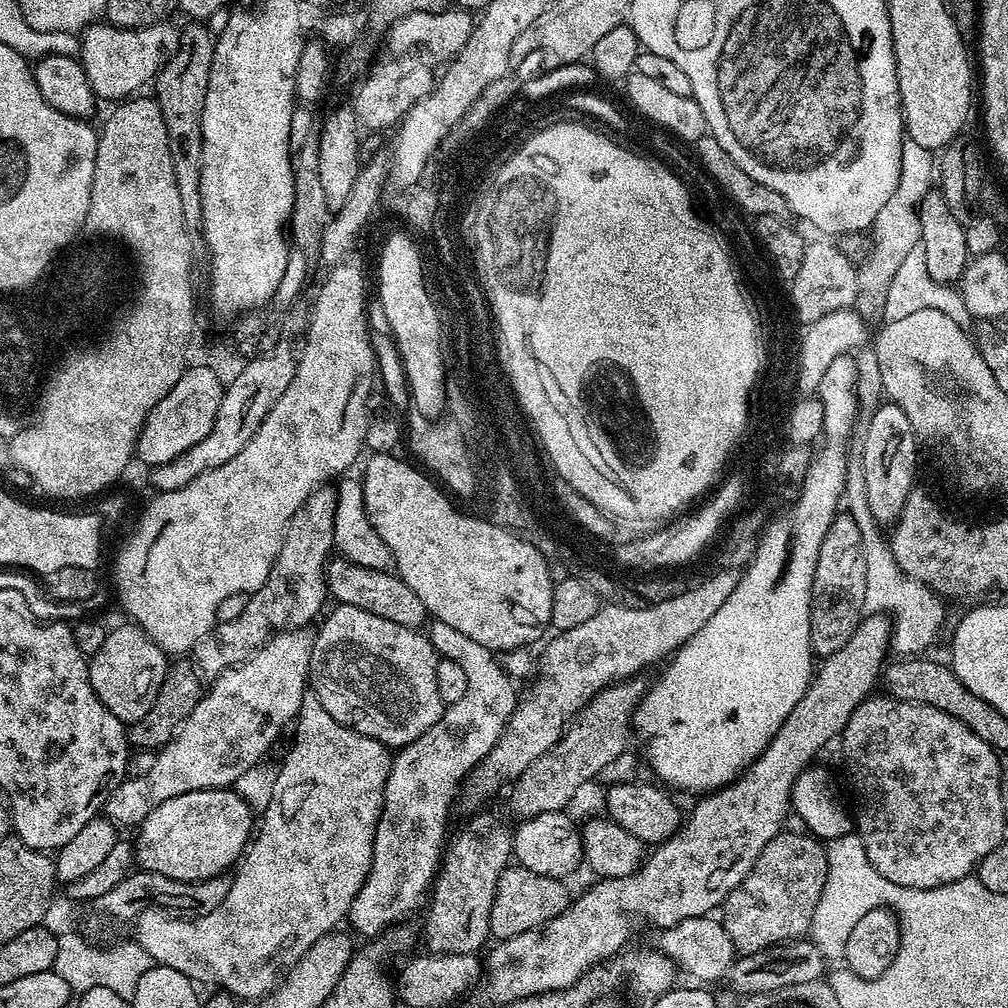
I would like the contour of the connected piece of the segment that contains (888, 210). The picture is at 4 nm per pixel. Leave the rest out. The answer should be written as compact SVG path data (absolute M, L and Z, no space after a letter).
M905 139L902 148L902 166L899 167L899 182L895 187L894 192L891 194L889 201L882 206L882 209L878 210L878 214L875 216L875 222L870 229L870 235L872 235L872 248L866 258L861 262L856 274L856 290L855 290L855 302L853 304L853 310L861 319L870 324L872 320L880 320L884 315L886 296L888 296L888 290L890 284L892 284L892 278L898 271L899 266L905 264L906 257L910 254L910 251L920 242L921 238L921 218L919 214L921 199L925 197L928 191L930 191L932 184L930 180L934 178L936 172L936 164L933 153L913 140Z

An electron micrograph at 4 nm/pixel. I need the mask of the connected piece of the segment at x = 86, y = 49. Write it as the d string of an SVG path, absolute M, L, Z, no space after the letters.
M96 22L91 25L83 33L81 42L80 42L80 55L78 57L81 64L83 64L84 69L86 70L86 78L90 82L90 86L92 87L93 92L96 93L97 97L101 101L104 100L112 100L111 102L120 102L123 101L125 98L131 97L133 94L139 93L141 91L140 88L144 84L144 80L148 80L148 82L155 81L157 72L160 71L160 67L164 64L165 60L168 59L169 56L172 56L176 53L176 48L180 45L180 34L181 29L179 27L175 28L174 25L168 24L169 22L159 22L152 25L147 25L145 28L136 28L136 29L124 29L124 28L117 28L115 25L109 22Z

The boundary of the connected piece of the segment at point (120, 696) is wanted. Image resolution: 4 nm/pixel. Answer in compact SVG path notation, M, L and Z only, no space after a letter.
M123 622L109 631L106 642L88 660L88 681L94 694L125 726L131 726L150 714L154 698L166 678L170 660L137 624Z

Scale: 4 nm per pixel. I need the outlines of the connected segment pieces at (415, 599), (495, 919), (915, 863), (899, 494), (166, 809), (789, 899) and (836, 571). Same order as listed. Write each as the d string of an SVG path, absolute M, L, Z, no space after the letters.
M344 558L331 559L326 566L325 583L329 595L339 604L357 606L360 610L377 614L378 618L385 618L395 625L407 628L421 629L430 613L422 598L414 594L414 590L394 572L387 570L368 569L357 566Z
M509 866L498 878L498 886L494 894L494 902L490 906L489 933L497 941L509 940L526 930L541 928L554 918L558 918L570 903L568 888L563 879L555 876L534 874L534 870L526 870L519 866Z
M873 694L850 714L850 722L838 737L839 744L844 751L848 788L856 799L854 832L860 836L870 864L883 878L912 888L937 888L958 882L973 875L986 854L1005 843L1001 757L958 718L934 706Z
M884 402L871 419L865 442L866 495L870 512L874 520L881 525L895 525L903 514L908 495L917 479L915 476L918 443L915 432L902 409L894 403Z
M207 788L206 790L198 790L197 792L178 794L178 798L170 798L166 802L162 802L162 806L154 809L153 812L140 823L137 832L140 833L137 834L136 840L134 839L134 860L143 871L157 872L166 878L174 878L175 880L205 880L206 878L214 878L215 876L227 873L229 869L243 857L250 843L250 837L254 832L254 813L251 806L232 788Z
M782 830L758 854L750 874L746 874L743 882L725 898L722 905L722 923L726 934L730 934L730 942L737 953L747 954L766 951L776 945L786 945L807 937L811 930L815 907L822 897L827 878L827 854L825 845L811 834L792 834Z
M838 514L822 538L818 562L814 566L814 582L810 598L810 642L812 651L823 658L834 654L850 642L854 630L864 619L866 593L866 562L862 534L857 522L849 514Z

